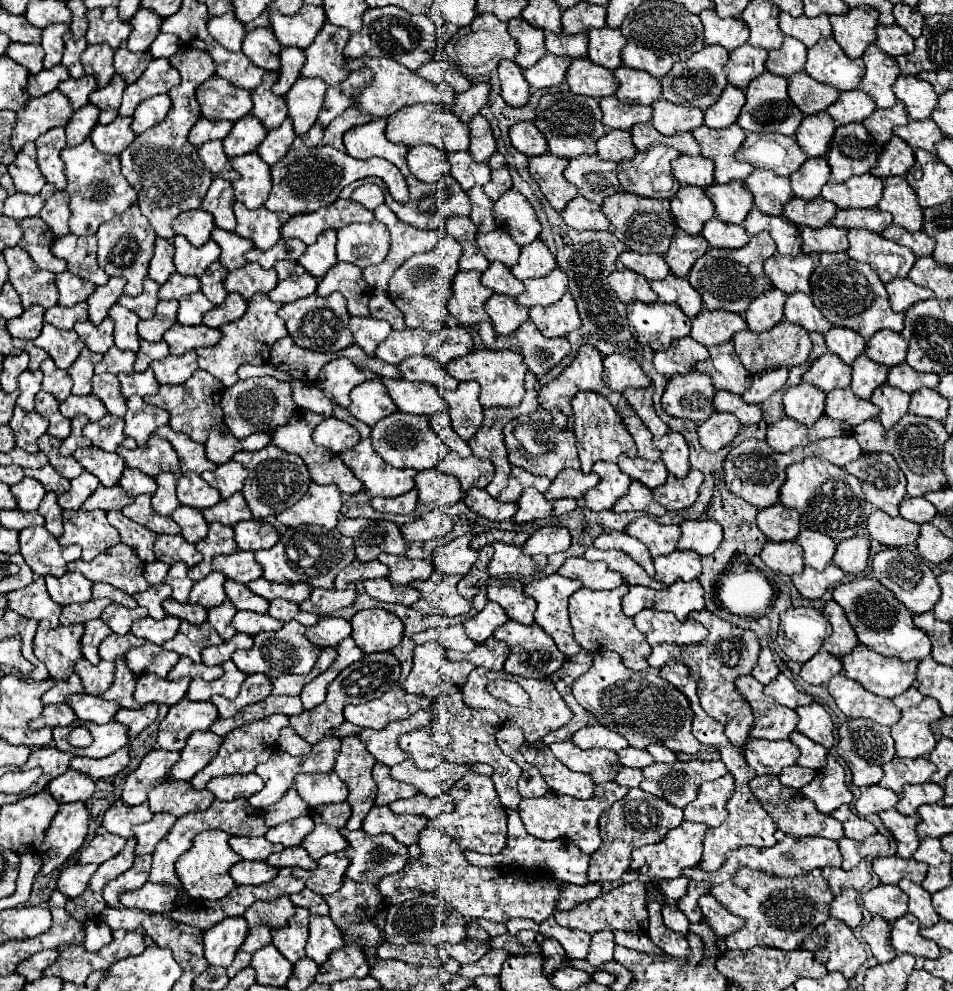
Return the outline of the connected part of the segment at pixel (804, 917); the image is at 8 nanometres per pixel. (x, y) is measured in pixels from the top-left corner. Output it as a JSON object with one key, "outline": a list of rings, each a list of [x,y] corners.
{"outline":[[[739,868],[729,884],[733,890],[727,890],[729,886],[725,886],[719,892],[711,892],[731,914],[747,920],[741,930],[727,936],[729,950],[749,950],[755,946],[797,950],[801,940],[805,940],[819,924],[829,918],[829,904],[835,898],[827,888],[819,868],[793,880],[773,878],[761,872],[751,872],[749,868]]]}

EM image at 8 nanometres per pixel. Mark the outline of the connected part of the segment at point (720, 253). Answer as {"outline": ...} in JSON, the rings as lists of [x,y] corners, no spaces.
{"outline":[[[769,232],[753,236],[745,248],[737,248],[737,250],[711,248],[691,268],[689,284],[703,296],[703,304],[707,310],[727,310],[727,312],[745,314],[751,300],[759,298],[767,290],[773,290],[771,282],[763,272],[763,264],[775,252],[777,248]]]}

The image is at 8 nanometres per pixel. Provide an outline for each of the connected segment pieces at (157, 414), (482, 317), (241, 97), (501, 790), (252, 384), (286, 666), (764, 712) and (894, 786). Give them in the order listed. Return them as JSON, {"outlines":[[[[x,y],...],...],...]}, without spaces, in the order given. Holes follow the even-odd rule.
{"outlines":[[[[131,396],[127,400],[125,436],[135,438],[139,446],[147,444],[147,440],[159,426],[167,426],[167,424],[169,424],[167,410],[147,404],[141,396]]],[[[475,270],[459,272],[453,278],[453,296],[449,300],[449,312],[463,326],[489,322],[489,316],[487,316],[483,304],[493,294],[493,290],[483,286],[479,278],[481,278],[481,274]]],[[[219,76],[209,78],[197,88],[197,102],[207,120],[237,122],[251,112],[251,92]]],[[[456,692],[437,698],[431,705],[433,714],[431,724],[421,730],[403,734],[399,738],[401,750],[405,750],[409,754],[409,758],[413,758],[413,762],[419,770],[437,768],[441,762],[459,762],[459,764],[485,762],[485,764],[489,764],[493,768],[491,778],[495,782],[501,804],[505,808],[515,808],[515,812],[517,812],[519,802],[521,802],[521,796],[517,792],[517,780],[521,776],[521,768],[515,762],[511,762],[495,744],[495,732],[501,726],[499,716],[491,710],[477,710],[477,712],[467,710],[462,697],[461,692]]],[[[261,376],[261,378],[239,380],[235,386],[227,388],[223,392],[221,408],[225,412],[225,426],[229,428],[229,432],[235,438],[243,440],[255,432],[267,432],[271,436],[277,428],[287,424],[287,420],[295,414],[297,404],[293,400],[289,382],[277,380],[273,376]]],[[[297,620],[283,624],[283,628],[277,632],[259,632],[257,636],[253,636],[253,640],[255,640],[255,644],[251,650],[239,650],[233,656],[235,666],[239,670],[243,670],[245,674],[263,672],[271,680],[281,674],[309,674],[319,658],[319,648],[305,638],[305,626],[301,626]],[[275,652],[281,654],[281,658],[273,660]]],[[[741,676],[735,680],[739,694],[751,704],[755,724],[749,732],[751,738],[765,740],[787,740],[797,726],[797,714],[791,708],[781,706],[777,700],[771,700],[763,694],[763,684],[753,676]]],[[[895,756],[891,762],[885,764],[885,776],[881,778],[881,786],[893,790],[895,794],[903,792],[905,784],[923,784],[935,772],[935,766],[927,758],[899,758]]]]}

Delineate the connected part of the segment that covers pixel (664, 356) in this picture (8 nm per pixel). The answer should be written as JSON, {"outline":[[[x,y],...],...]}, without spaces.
{"outline":[[[691,336],[677,340],[677,344],[671,344],[663,352],[655,352],[653,356],[653,366],[659,374],[663,376],[673,376],[673,374],[685,374],[693,370],[693,366],[699,360],[707,360],[709,352],[703,344],[695,342]]]}

